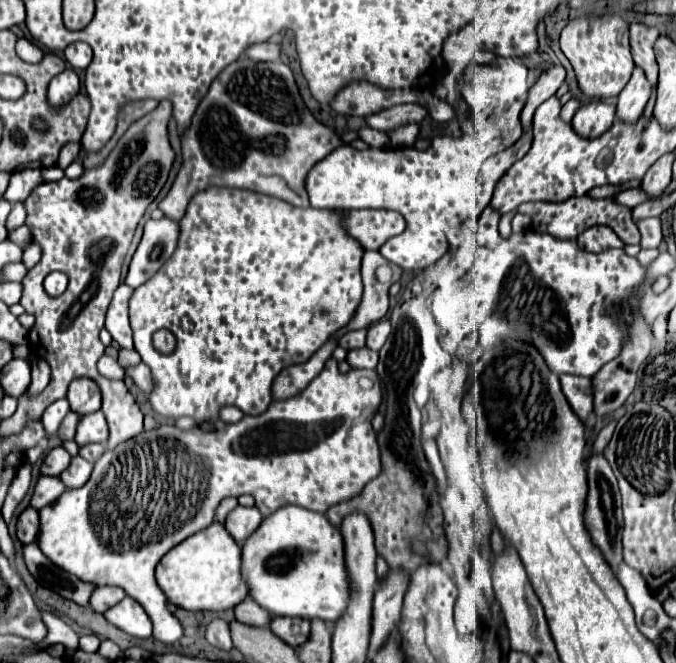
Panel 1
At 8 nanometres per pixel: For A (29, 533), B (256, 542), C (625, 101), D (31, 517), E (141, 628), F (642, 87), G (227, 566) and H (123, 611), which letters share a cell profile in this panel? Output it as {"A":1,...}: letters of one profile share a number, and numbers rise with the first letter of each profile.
{"A":1,"B":2,"C":3,"D":1,"E":4,"F":3,"G":5,"H":4}

